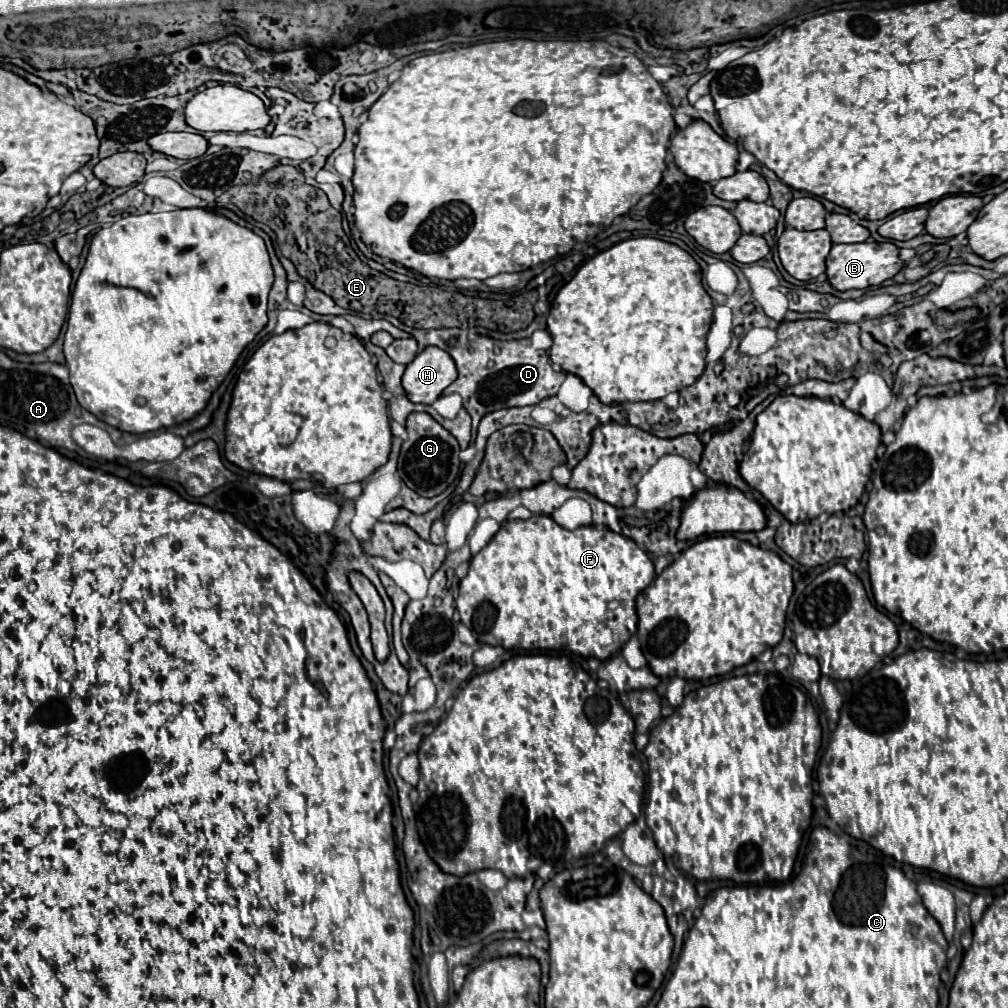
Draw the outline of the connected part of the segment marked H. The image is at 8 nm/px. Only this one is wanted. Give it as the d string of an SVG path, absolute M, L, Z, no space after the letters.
M426 347L406 365L402 387L410 401L430 405L456 379L456 375L456 365L444 349Z

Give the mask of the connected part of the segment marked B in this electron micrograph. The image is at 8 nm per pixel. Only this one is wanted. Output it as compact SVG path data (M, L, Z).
M864 241L864 243L850 243L850 245L832 245L832 251L828 255L826 261L826 275L828 281L834 289L838 291L846 291L846 289L868 289L868 287L876 287L882 281L894 277L900 269L904 267L904 263L898 257L898 247L890 241L884 243L876 243L876 241Z

